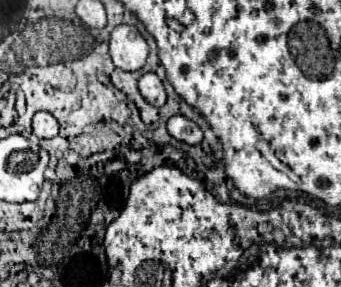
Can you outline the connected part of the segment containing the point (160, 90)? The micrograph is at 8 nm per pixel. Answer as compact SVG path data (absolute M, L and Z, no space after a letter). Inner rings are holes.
M148 72L144 74L140 80L138 80L138 90L140 94L144 96L144 100L156 108L162 108L164 102L166 102L166 92L164 92L164 86L162 86L162 80L154 74L154 72Z

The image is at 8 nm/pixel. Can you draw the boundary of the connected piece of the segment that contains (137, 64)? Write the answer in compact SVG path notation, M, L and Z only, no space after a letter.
M116 26L110 34L110 58L120 70L140 70L148 58L148 44L134 26Z

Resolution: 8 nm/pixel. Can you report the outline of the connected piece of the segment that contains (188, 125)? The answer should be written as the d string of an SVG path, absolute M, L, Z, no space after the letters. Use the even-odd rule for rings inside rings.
M172 116L172 118L168 120L168 132L170 132L170 136L174 136L176 140L186 142L186 144L190 144L190 146L196 146L196 144L202 142L202 132L200 132L200 128L198 128L194 122L190 122L188 118L184 118L184 116Z

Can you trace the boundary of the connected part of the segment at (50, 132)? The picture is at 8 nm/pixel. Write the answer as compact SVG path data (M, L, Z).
M36 112L32 118L32 134L36 138L54 138L58 134L58 122L48 112Z

